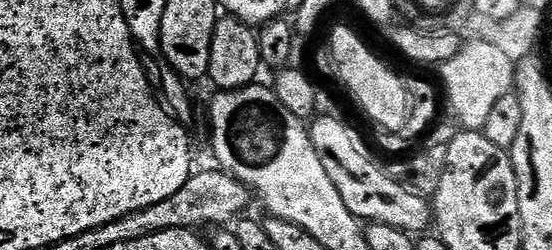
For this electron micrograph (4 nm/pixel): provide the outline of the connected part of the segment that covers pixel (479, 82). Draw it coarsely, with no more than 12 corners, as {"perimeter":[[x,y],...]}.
{"perimeter":[[474,38],[440,65],[453,112],[482,131],[516,63]]}

